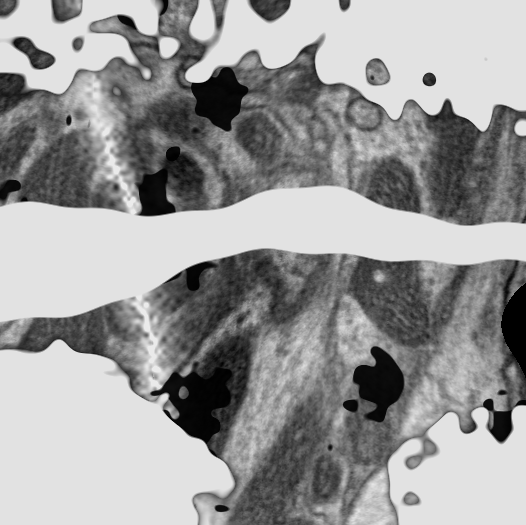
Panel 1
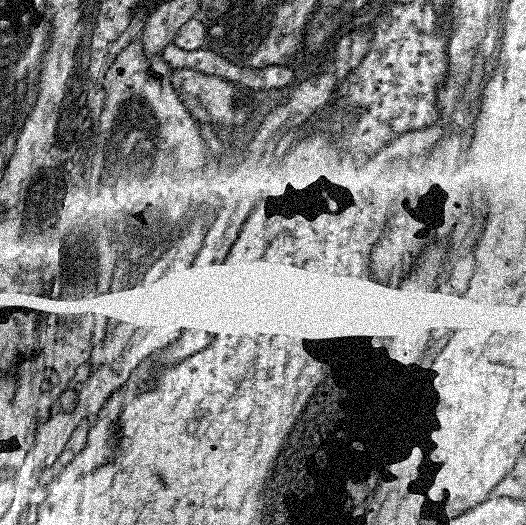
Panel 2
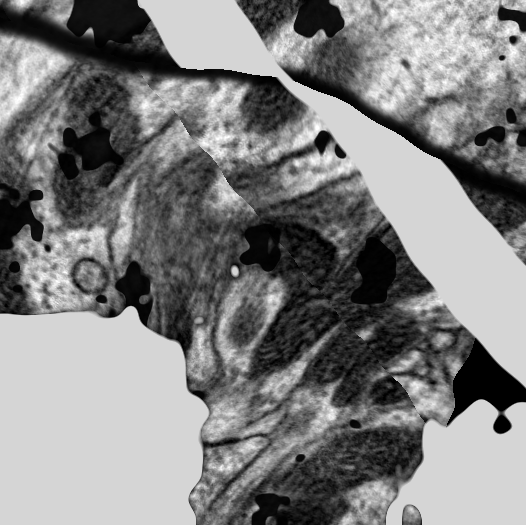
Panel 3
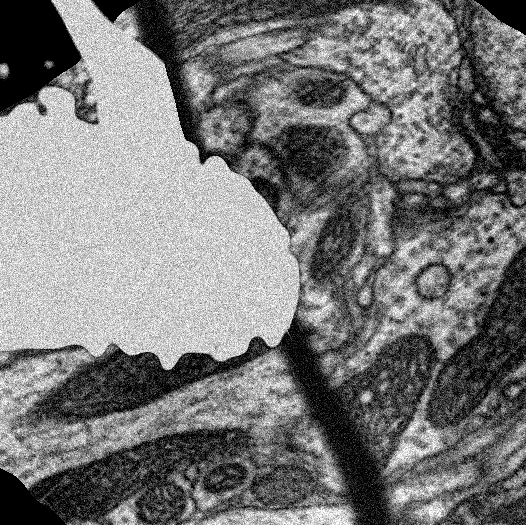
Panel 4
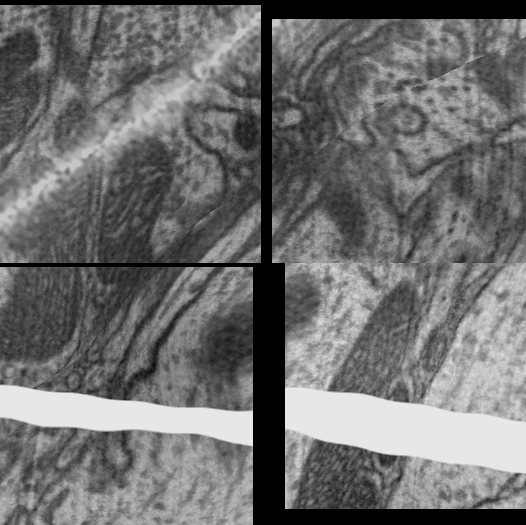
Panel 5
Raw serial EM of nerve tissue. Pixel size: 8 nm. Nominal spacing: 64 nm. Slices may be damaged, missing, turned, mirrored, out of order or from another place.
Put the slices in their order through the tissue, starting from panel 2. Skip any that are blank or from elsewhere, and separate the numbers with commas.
2, 5, 3, 1, 4

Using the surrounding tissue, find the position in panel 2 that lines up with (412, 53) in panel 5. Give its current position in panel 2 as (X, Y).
(402, 19)

